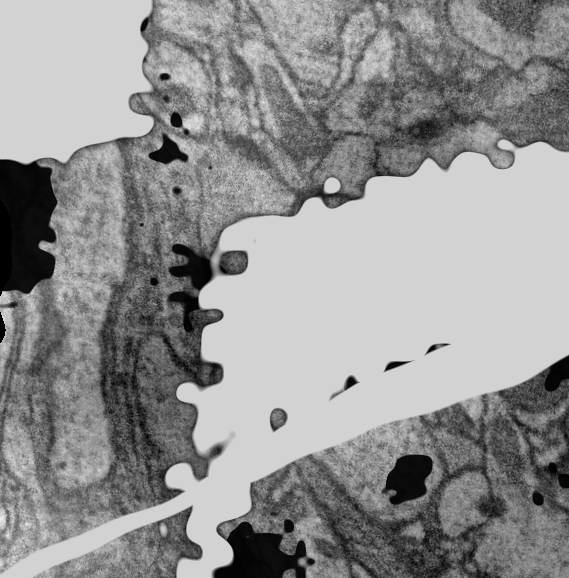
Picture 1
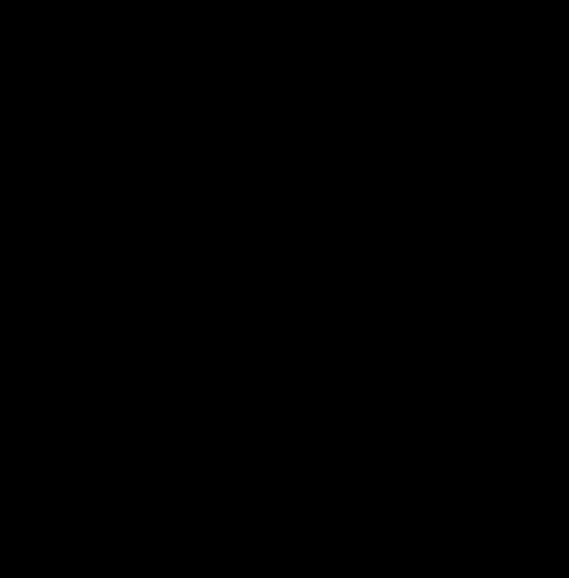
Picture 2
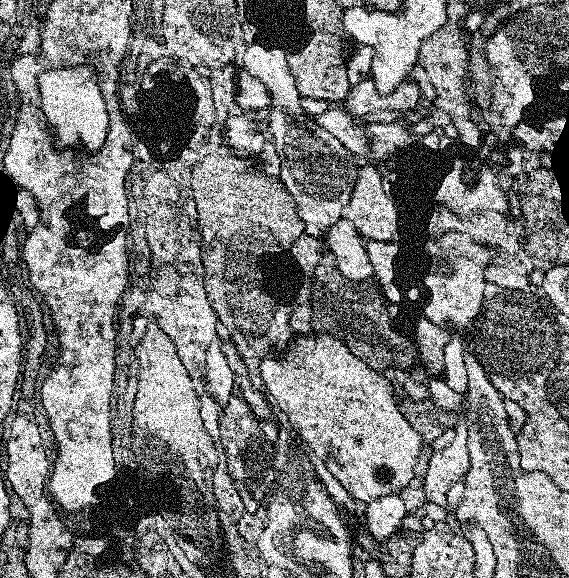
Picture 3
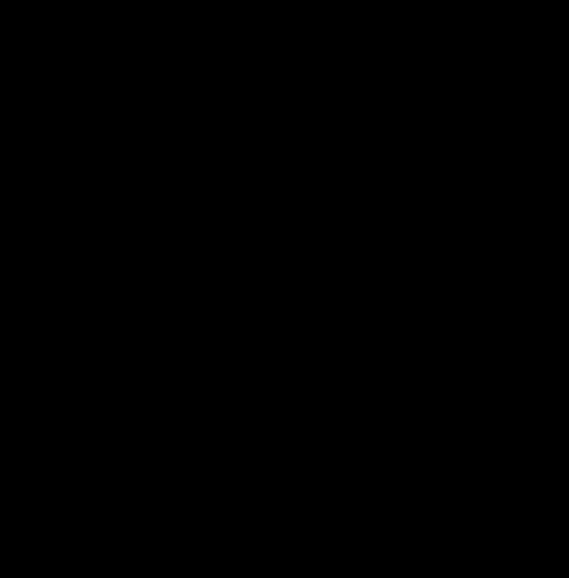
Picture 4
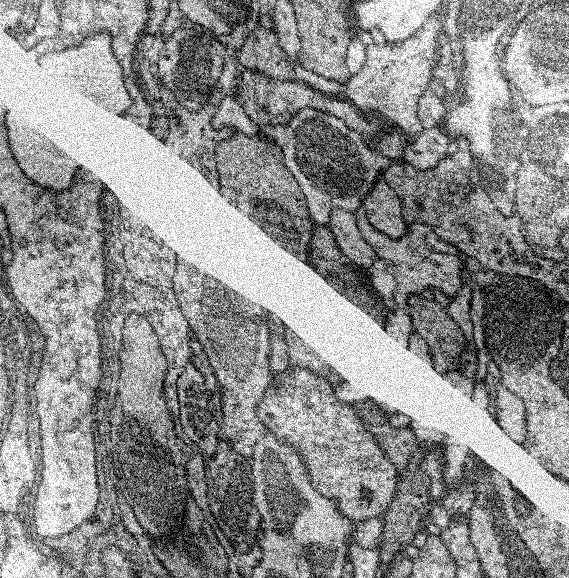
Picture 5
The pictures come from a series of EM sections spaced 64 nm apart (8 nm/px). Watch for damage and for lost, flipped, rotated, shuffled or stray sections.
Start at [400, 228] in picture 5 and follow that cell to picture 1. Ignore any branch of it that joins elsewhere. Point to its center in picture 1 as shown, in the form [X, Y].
[347, 168]

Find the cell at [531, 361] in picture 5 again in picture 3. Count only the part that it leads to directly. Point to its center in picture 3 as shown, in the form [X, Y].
[515, 339]

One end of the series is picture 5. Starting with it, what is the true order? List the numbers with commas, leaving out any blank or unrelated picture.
5, 3, 1

